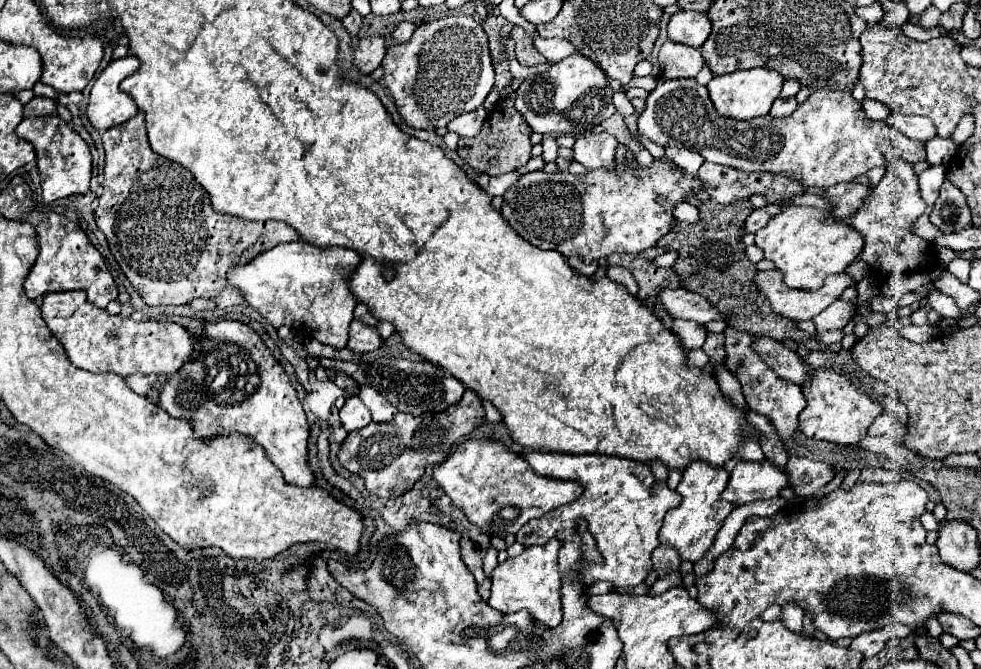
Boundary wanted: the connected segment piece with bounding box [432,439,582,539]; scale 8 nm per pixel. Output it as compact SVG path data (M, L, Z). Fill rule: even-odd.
M468 439L460 443L442 465L432 469L432 477L452 499L454 507L464 511L470 523L480 527L482 533L490 537L500 535L502 539L506 539L506 535L516 535L530 519L538 519L574 501L582 493L578 483L536 475L522 457L508 451L502 443L486 439Z

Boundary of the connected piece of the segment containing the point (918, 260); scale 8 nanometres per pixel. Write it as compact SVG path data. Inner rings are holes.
M904 159L894 161L894 163L886 169L886 177L884 177L876 187L872 187L872 191L870 191L866 203L850 217L850 225L852 225L858 233L862 233L862 237L864 237L864 249L862 249L862 253L860 253L860 259L862 259L866 265L870 265L870 269L884 271L886 275L890 275L890 273L910 273L910 269L928 267L928 263L930 263L930 259L932 259L932 253L928 251L928 249L930 249L930 241L918 237L918 235L912 231L914 221L924 213L924 209L926 209L926 203L924 203L922 197L920 197L918 177L914 175L912 165L906 163Z

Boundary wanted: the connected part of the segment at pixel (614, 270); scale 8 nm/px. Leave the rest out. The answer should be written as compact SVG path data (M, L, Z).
M608 267L606 277L612 279L614 283L626 287L626 291L628 291L630 295L636 295L636 293L638 293L638 285L636 285L636 281L632 279L632 275L630 275L626 269L622 269L622 267Z

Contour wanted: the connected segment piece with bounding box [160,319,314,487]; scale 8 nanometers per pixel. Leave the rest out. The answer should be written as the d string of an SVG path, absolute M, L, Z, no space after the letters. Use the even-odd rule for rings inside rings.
M222 319L218 323L204 323L204 333L194 341L194 355L190 357L190 361L186 361L178 369L178 373L168 375L166 381L160 385L160 407L172 417L190 421L194 427L194 435L198 435L200 439L206 439L218 433L242 433L254 439L264 449L266 457L280 467L284 479L292 485L310 487L314 481L314 475L306 465L308 421L296 397L296 391L284 367L274 359L272 351L264 345L260 335L242 321ZM194 395L206 395L208 405L198 405Z

